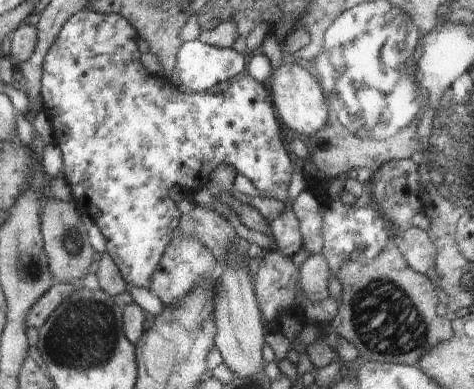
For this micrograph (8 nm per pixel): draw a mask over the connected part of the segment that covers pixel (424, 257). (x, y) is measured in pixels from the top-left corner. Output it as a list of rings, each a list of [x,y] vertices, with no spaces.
[[[412,226],[408,230],[399,233],[403,240],[405,257],[408,264],[417,273],[425,274],[436,263],[436,247],[432,244],[428,232]]]

